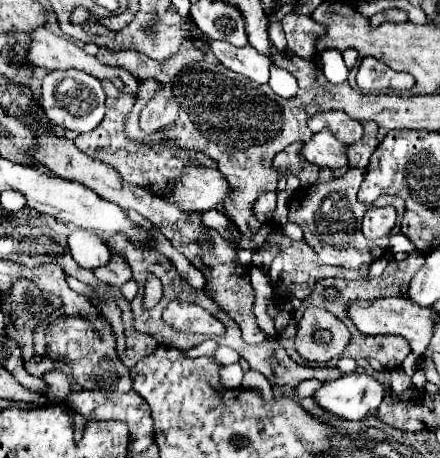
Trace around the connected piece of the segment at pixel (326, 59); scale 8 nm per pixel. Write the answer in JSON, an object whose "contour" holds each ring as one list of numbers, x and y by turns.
{"contour":[[325,49,325,51,319,51,317,53,317,63,323,71,323,75,331,81,331,83,343,83,347,79,347,73,349,69,345,67,343,63,343,57,337,49]]}

